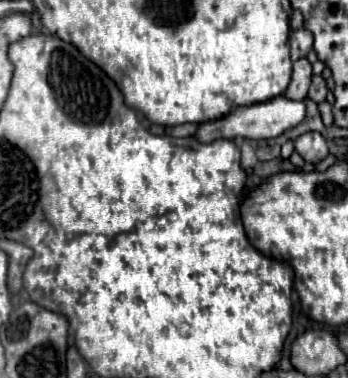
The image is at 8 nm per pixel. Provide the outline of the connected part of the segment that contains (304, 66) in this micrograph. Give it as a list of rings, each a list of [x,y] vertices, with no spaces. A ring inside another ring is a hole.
[[[300,58],[294,62],[294,72],[292,72],[292,80],[290,86],[286,88],[284,96],[290,100],[304,100],[310,88],[310,80],[312,80],[312,66],[306,58]]]

